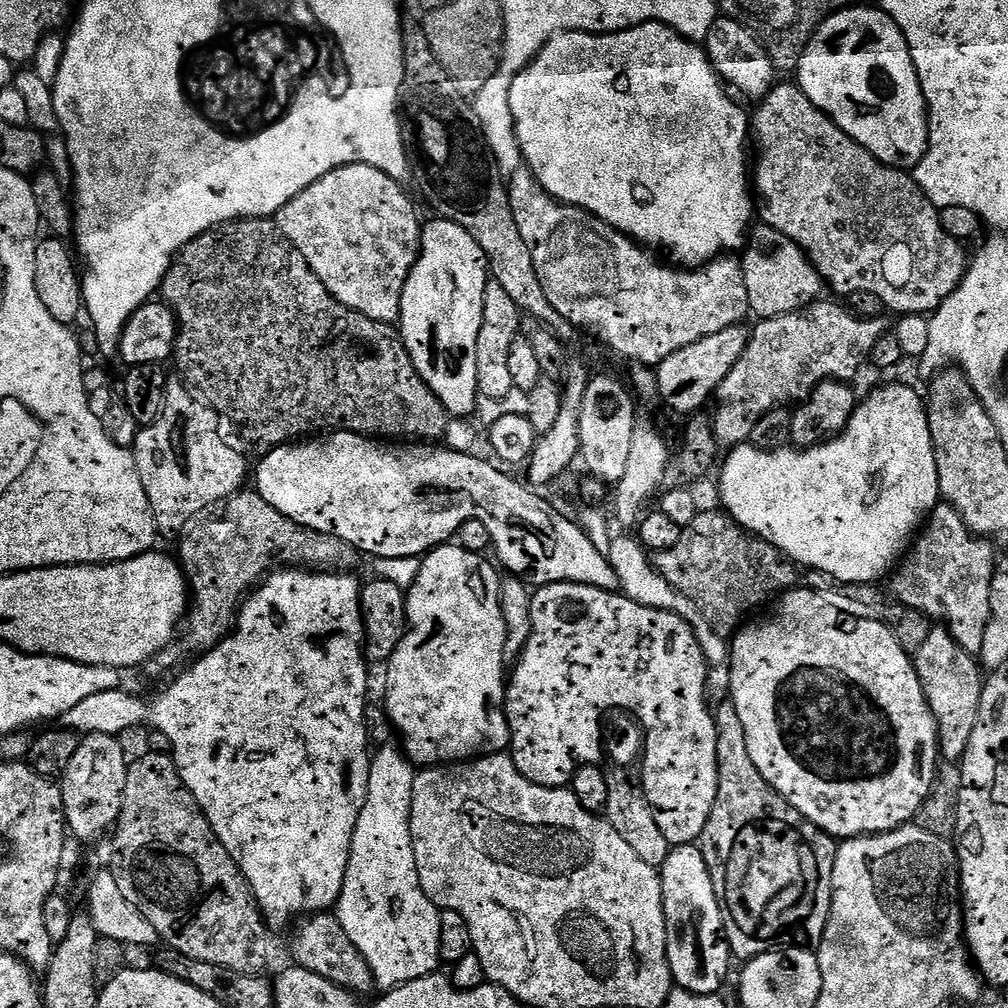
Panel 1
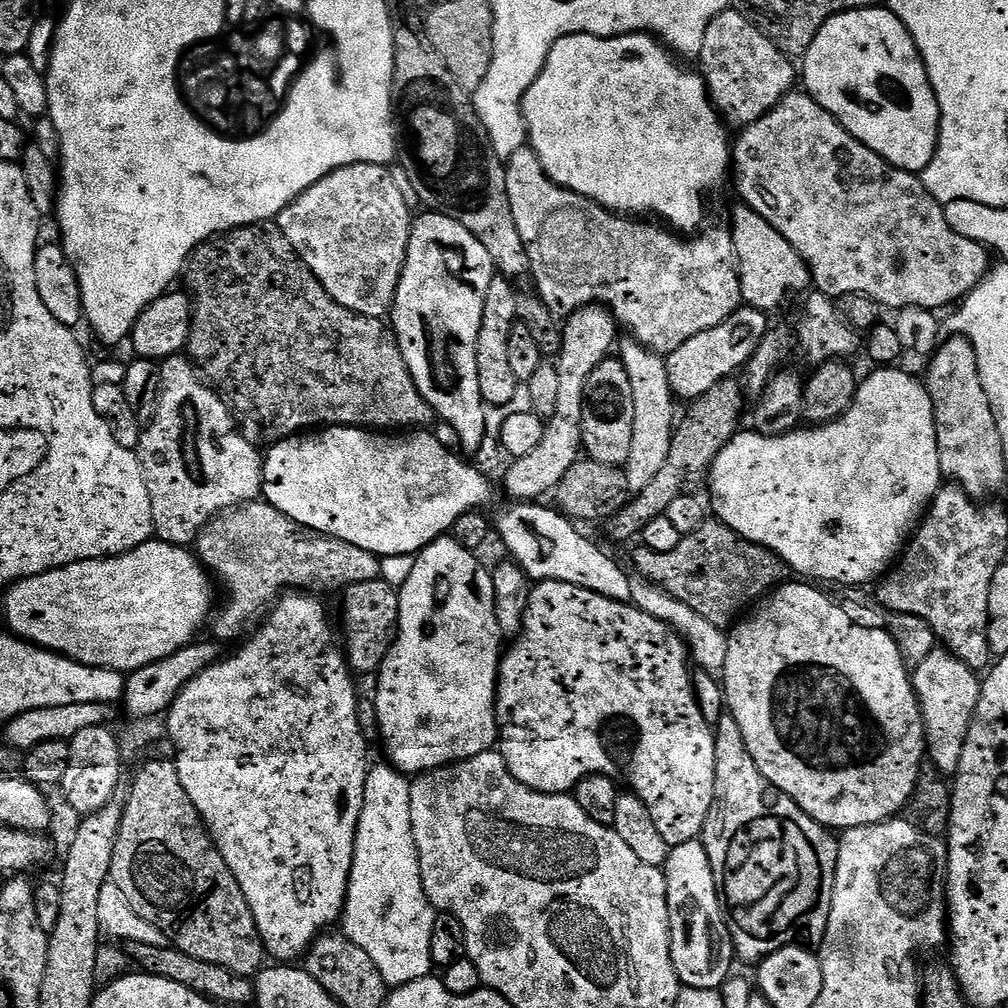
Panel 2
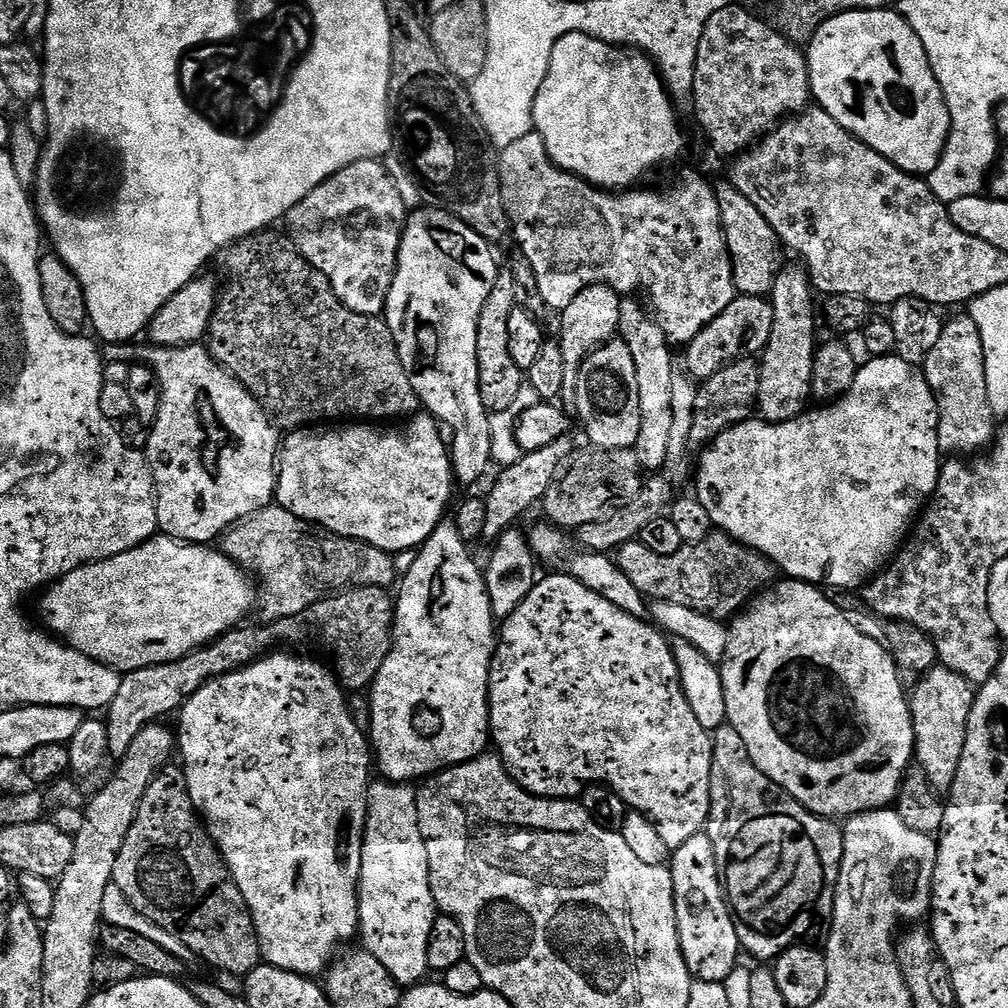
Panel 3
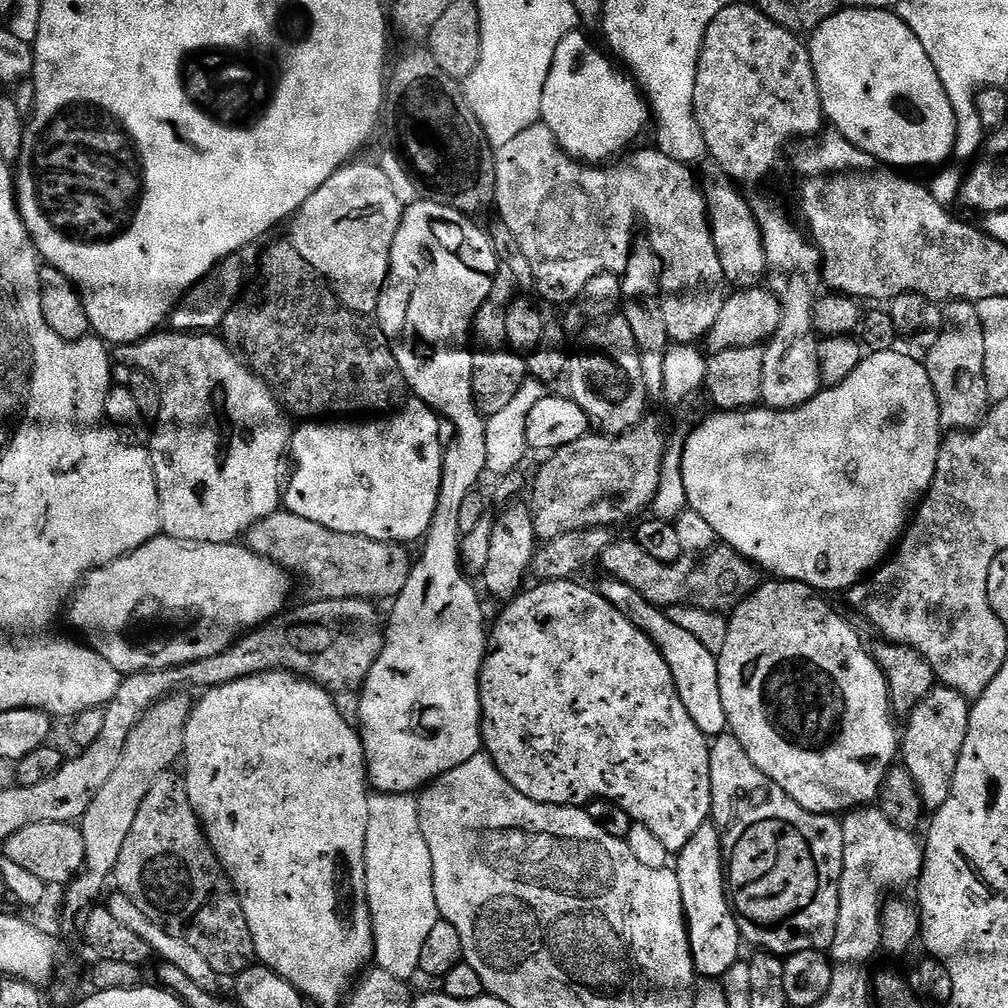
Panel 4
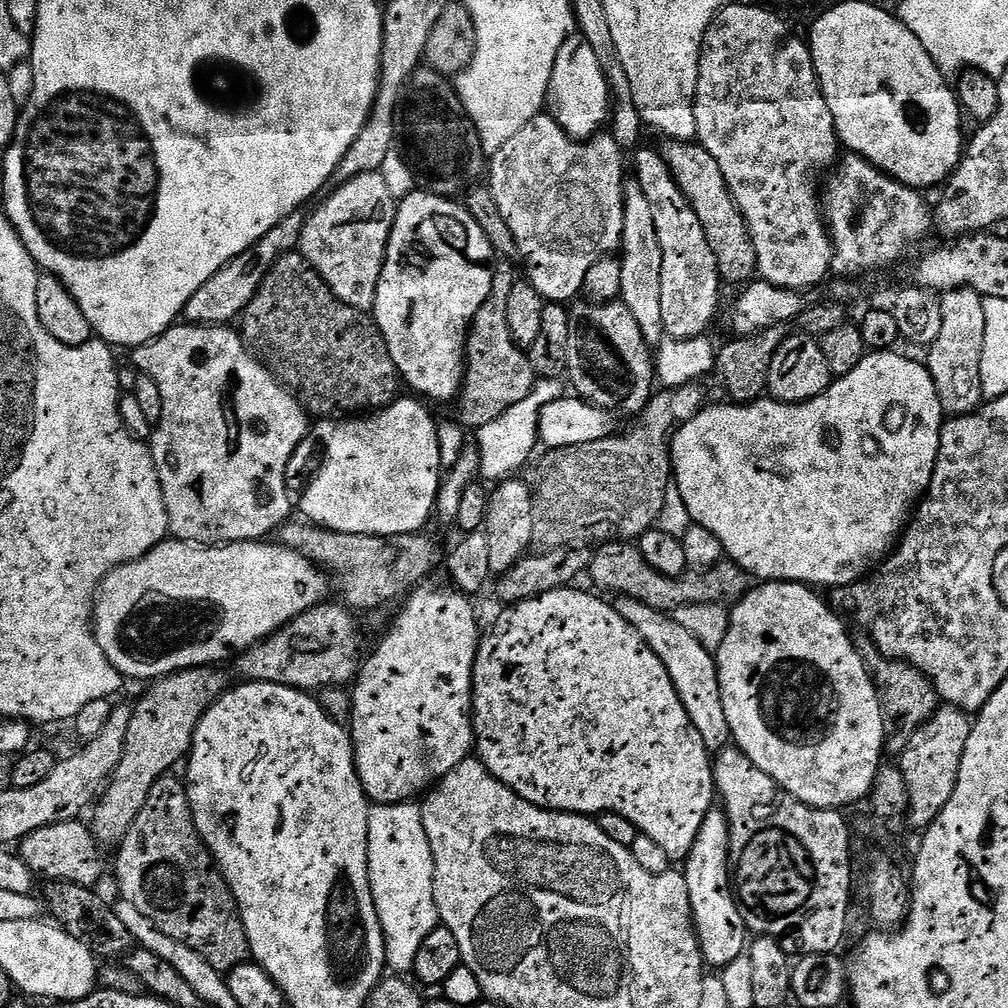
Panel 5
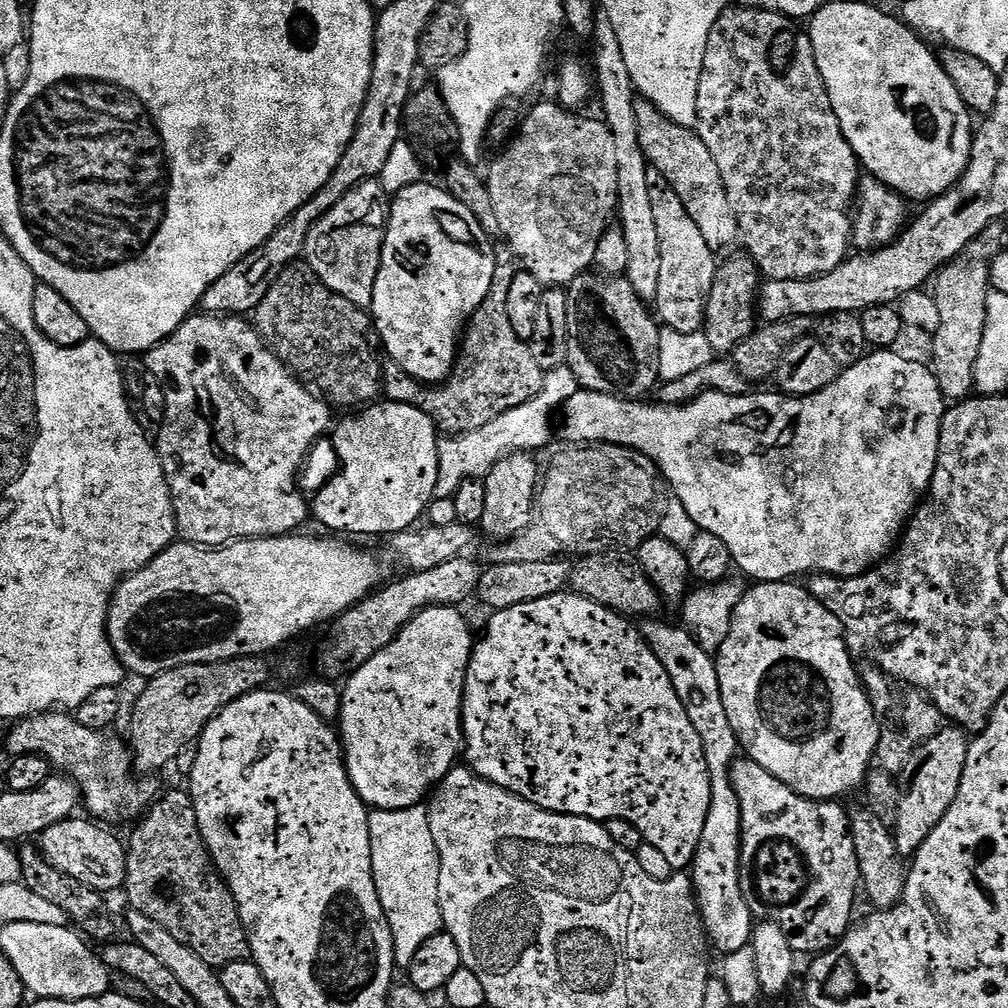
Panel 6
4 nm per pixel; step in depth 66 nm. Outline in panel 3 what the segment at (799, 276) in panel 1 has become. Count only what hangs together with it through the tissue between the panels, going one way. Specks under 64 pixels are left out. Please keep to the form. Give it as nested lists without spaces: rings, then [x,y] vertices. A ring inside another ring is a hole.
[[[731,182],[717,183],[715,190],[722,214],[724,241],[732,259],[732,273],[737,293],[741,296],[767,297],[782,267],[780,261],[782,245],[778,234],[770,226],[770,222],[762,218],[762,210],[758,210]]]

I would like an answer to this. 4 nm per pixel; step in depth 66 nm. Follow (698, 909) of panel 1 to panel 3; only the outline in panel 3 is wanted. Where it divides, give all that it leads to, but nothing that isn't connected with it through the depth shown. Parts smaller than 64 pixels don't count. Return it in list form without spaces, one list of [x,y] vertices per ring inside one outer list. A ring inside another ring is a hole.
[[[707,831],[694,834],[682,842],[682,846],[674,849],[670,856],[670,867],[674,878],[674,906],[676,907],[676,925],[680,949],[686,958],[686,966],[690,970],[693,981],[724,983],[724,980],[738,967],[739,956],[742,956],[740,939],[732,921],[732,909],[724,894],[722,877],[718,870],[718,862],[714,854],[714,842],[710,842]]]

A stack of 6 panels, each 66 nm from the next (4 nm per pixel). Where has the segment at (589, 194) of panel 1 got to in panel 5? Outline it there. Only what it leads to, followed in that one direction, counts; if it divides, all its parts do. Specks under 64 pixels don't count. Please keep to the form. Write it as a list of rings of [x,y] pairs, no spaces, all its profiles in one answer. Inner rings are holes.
[[[582,35],[569,36],[562,50],[558,50],[558,58],[552,67],[546,101],[547,111],[573,140],[584,142],[597,135],[603,129],[600,128],[603,124],[605,127],[609,123],[613,104],[608,83],[602,74],[602,66],[598,66],[598,58],[594,54],[594,46],[590,46],[590,42],[586,42]]]

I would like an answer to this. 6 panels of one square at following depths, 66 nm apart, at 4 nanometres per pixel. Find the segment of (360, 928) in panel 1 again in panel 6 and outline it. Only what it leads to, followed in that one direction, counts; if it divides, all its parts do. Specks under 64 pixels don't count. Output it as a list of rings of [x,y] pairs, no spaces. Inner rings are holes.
[[[427,807],[372,810],[368,825],[378,898],[394,938],[397,965],[406,966],[418,954],[418,946],[442,930],[444,919],[438,906],[440,852],[434,846],[434,834],[430,834]]]

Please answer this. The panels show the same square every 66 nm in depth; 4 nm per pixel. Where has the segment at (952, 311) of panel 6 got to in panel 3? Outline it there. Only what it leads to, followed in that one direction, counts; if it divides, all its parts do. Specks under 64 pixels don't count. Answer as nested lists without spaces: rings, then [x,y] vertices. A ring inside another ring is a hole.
[[[971,315],[956,316],[952,321],[949,319],[938,342],[929,352],[923,353],[922,360],[924,377],[938,406],[941,453],[959,454],[964,458],[983,453],[998,435],[998,418],[990,410],[990,394],[986,394],[986,358],[982,334],[978,334],[978,326]]]

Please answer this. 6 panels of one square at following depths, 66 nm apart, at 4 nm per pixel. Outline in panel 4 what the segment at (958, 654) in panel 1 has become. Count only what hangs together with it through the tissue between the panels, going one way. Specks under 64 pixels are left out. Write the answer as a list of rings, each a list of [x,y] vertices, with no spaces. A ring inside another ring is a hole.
[[[937,686],[932,689],[922,702],[918,702],[909,716],[906,717],[908,729],[902,732],[902,764],[913,776],[914,786],[921,796],[925,809],[935,810],[950,798],[950,790],[954,782],[954,770],[958,766],[958,758],[962,758],[962,746],[966,746],[966,730],[970,726],[970,702],[953,688]]]

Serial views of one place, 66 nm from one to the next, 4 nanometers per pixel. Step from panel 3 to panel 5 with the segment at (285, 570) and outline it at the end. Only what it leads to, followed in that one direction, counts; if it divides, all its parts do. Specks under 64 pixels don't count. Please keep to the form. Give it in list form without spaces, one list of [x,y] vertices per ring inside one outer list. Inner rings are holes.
[[[311,522],[285,523],[279,529],[278,540],[285,548],[308,556],[321,568],[344,579],[343,603],[361,613],[372,612],[379,604],[388,604],[407,597],[417,586],[425,583],[436,567],[441,567],[440,544],[423,531],[401,536],[371,536],[370,534],[342,534]]]

